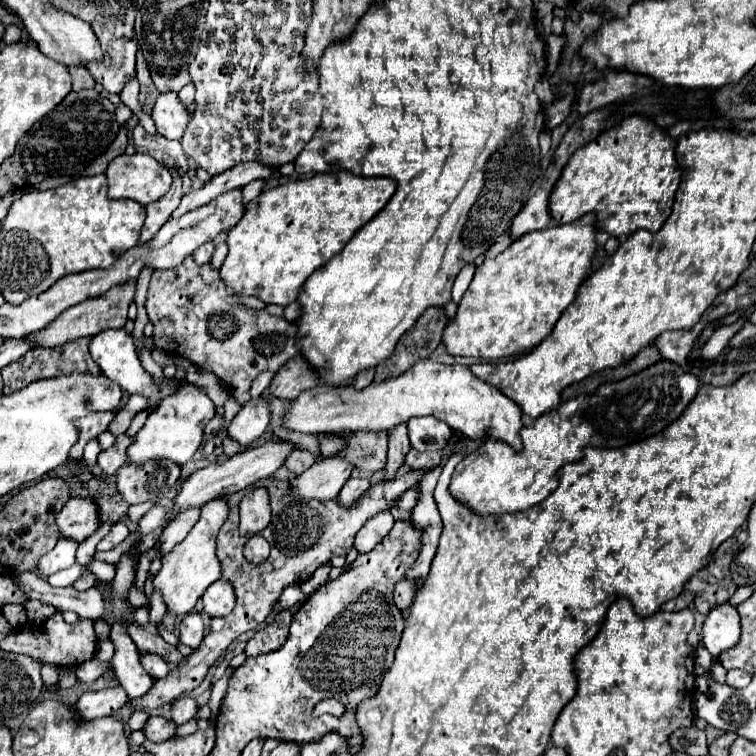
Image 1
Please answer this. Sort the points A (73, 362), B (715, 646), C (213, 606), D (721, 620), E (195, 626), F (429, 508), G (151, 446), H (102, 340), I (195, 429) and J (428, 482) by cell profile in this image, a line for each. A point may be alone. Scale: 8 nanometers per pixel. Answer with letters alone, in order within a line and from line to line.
A
B D
C
E
F J
G I
H

